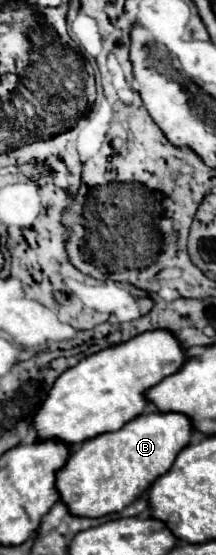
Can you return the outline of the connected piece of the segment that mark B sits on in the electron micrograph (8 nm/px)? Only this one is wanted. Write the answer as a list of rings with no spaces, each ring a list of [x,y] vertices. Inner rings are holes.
[[[145,412],[121,430],[95,436],[81,446],[75,446],[65,468],[57,472],[57,490],[61,500],[75,516],[99,518],[121,512],[133,504],[147,488],[175,462],[175,456],[189,444],[193,434],[191,418],[179,412]]]

